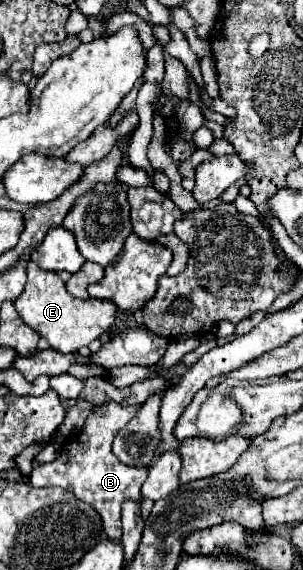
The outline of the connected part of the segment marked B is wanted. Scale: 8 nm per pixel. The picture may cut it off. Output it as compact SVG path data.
M102 403L98 411L92 411L80 429L80 433L74 439L66 439L60 447L58 455L50 463L36 463L30 475L30 483L34 487L62 487L70 491L76 499L92 505L98 515L102 517L104 531L108 539L120 539L122 537L122 523L120 523L120 511L122 503L126 499L138 499L142 501L140 487L148 477L148 467L134 467L124 465L112 455L112 441L134 415L138 415L140 407L122 407L120 403Z

